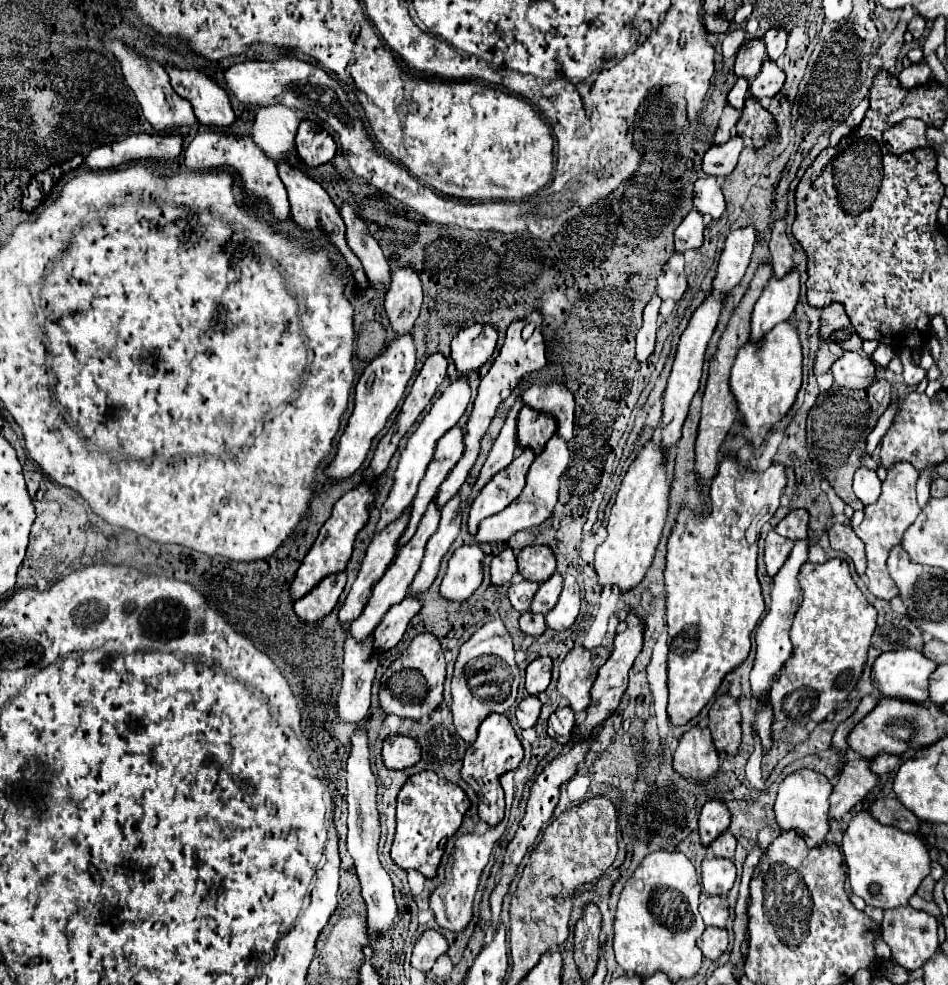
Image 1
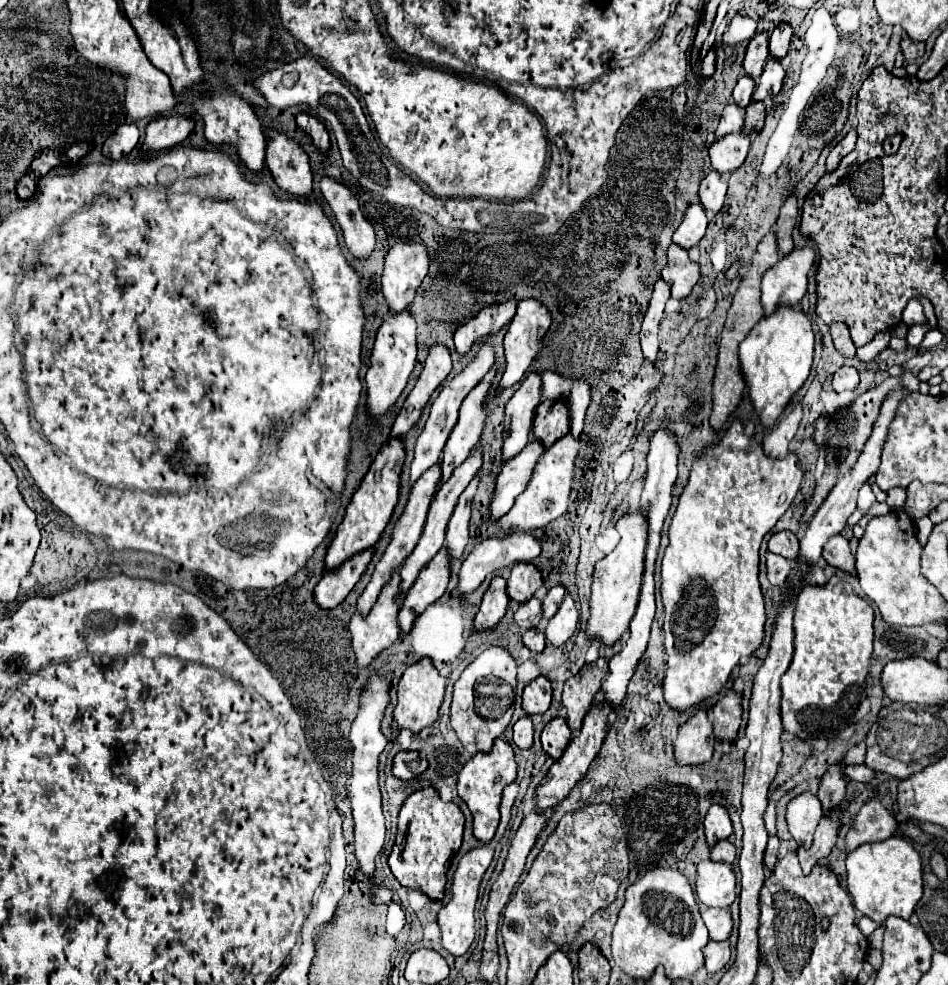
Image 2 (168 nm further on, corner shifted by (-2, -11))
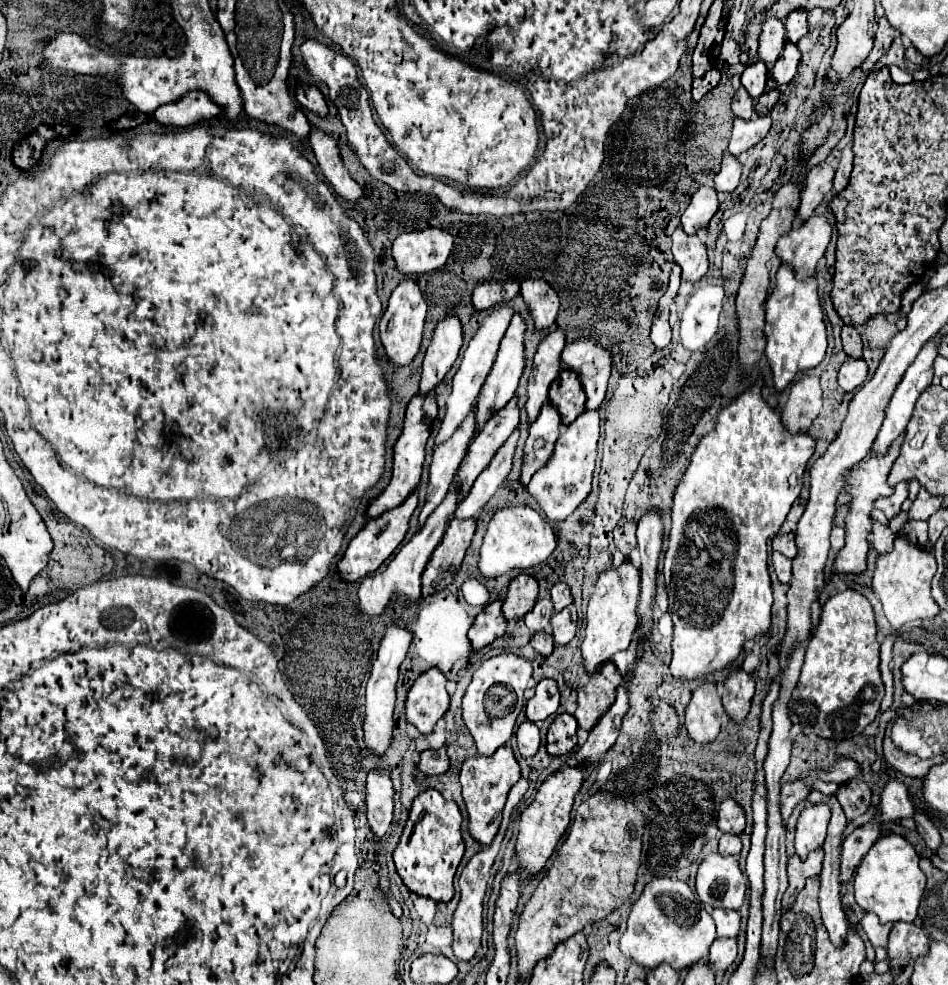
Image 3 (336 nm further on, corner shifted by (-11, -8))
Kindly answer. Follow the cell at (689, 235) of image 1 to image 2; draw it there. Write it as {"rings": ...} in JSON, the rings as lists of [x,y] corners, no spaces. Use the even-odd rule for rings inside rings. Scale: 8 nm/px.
{"rings":[[[694,202],[686,208],[682,224],[676,228],[674,232],[674,242],[682,248],[692,248],[694,244],[700,242],[700,238],[704,236],[708,226],[708,218],[706,218],[706,210],[702,208],[700,202]]]}

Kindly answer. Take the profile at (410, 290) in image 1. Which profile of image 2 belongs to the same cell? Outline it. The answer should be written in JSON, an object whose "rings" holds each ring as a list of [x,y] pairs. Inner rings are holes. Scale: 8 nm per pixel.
{"rings":[[[420,242],[394,244],[384,260],[382,290],[390,310],[400,312],[414,300],[416,288],[428,274],[428,248]]]}

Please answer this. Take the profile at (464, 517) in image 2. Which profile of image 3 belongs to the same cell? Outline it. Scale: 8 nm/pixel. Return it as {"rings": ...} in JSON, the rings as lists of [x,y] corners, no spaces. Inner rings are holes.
{"rings":[[[515,429],[515,433],[503,443],[503,447],[491,459],[491,463],[477,477],[477,481],[473,483],[467,499],[463,503],[459,503],[459,507],[455,511],[457,519],[461,519],[461,521],[471,519],[491,499],[491,495],[497,491],[497,487],[503,483],[503,479],[511,471],[517,439],[519,439],[519,429]]]}

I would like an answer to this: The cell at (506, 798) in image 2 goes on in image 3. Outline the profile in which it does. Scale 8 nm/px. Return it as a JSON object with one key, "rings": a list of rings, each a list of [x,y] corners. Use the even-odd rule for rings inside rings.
{"rings":[[[519,779],[511,791],[509,791],[509,797],[507,797],[507,803],[505,803],[505,809],[503,809],[503,825],[501,825],[501,831],[497,833],[495,841],[491,845],[487,845],[485,849],[481,849],[477,855],[471,857],[471,861],[467,863],[467,867],[463,869],[461,877],[459,877],[459,887],[461,887],[461,899],[459,899],[459,905],[453,913],[453,953],[457,959],[463,959],[463,961],[469,961],[477,947],[481,945],[481,933],[483,933],[483,897],[485,897],[485,887],[487,887],[487,879],[489,879],[489,871],[491,871],[491,865],[499,853],[499,845],[503,841],[503,835],[505,835],[505,829],[507,829],[507,823],[509,823],[509,817],[511,817],[511,811],[515,809],[515,805],[523,799],[527,791],[527,779]]]}

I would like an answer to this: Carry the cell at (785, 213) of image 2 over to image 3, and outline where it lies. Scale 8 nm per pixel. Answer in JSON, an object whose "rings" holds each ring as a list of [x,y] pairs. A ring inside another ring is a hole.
{"rings":[[[821,163],[811,169],[811,173],[805,177],[805,183],[803,183],[795,225],[799,225],[801,221],[807,221],[815,211],[815,207],[821,203],[821,199],[831,191],[833,175],[835,175],[835,169],[827,163]]]}

